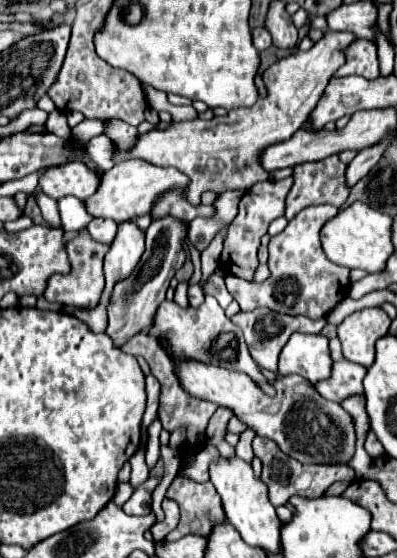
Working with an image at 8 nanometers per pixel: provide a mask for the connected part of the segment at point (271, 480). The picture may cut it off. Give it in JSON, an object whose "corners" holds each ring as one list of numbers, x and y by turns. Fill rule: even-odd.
{"corners":[[256,437,252,447,254,447,254,455,262,459,262,465,264,465,262,481,270,489,270,503,274,507,286,505,292,495,322,497,332,483,336,483,336,481,352,481,354,479,354,469,350,465,300,465,290,455,282,453,278,449,278,445,274,445,274,441,264,439,264,437]]}

